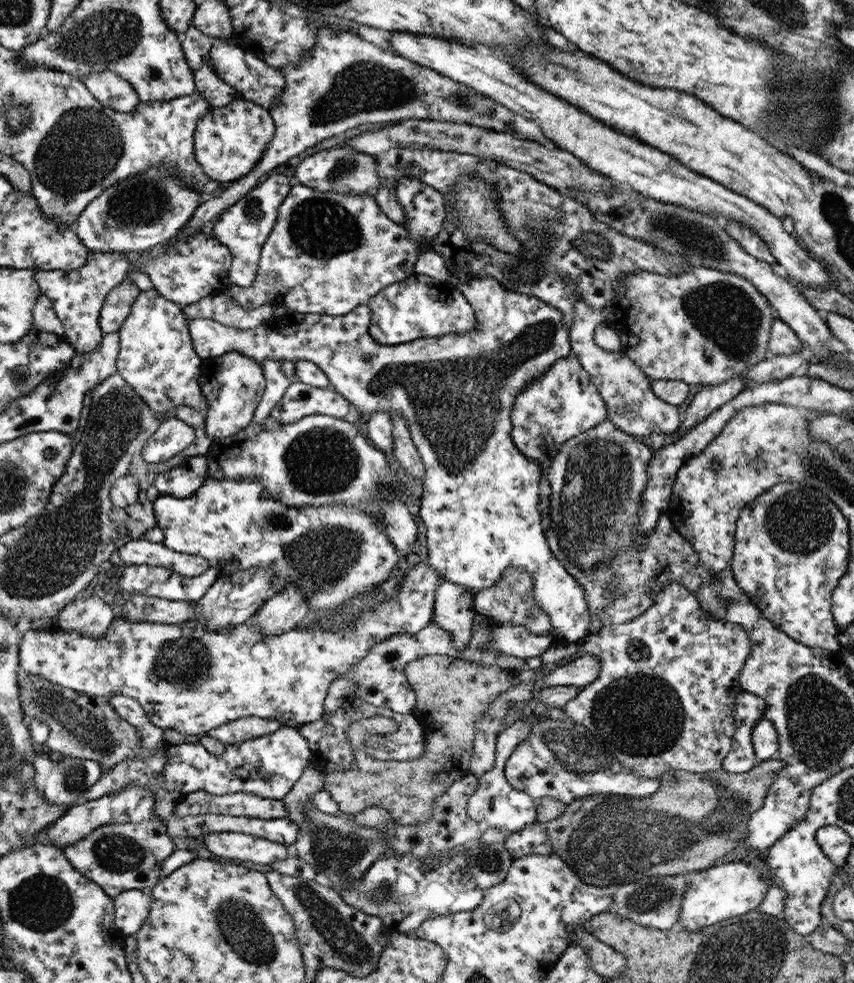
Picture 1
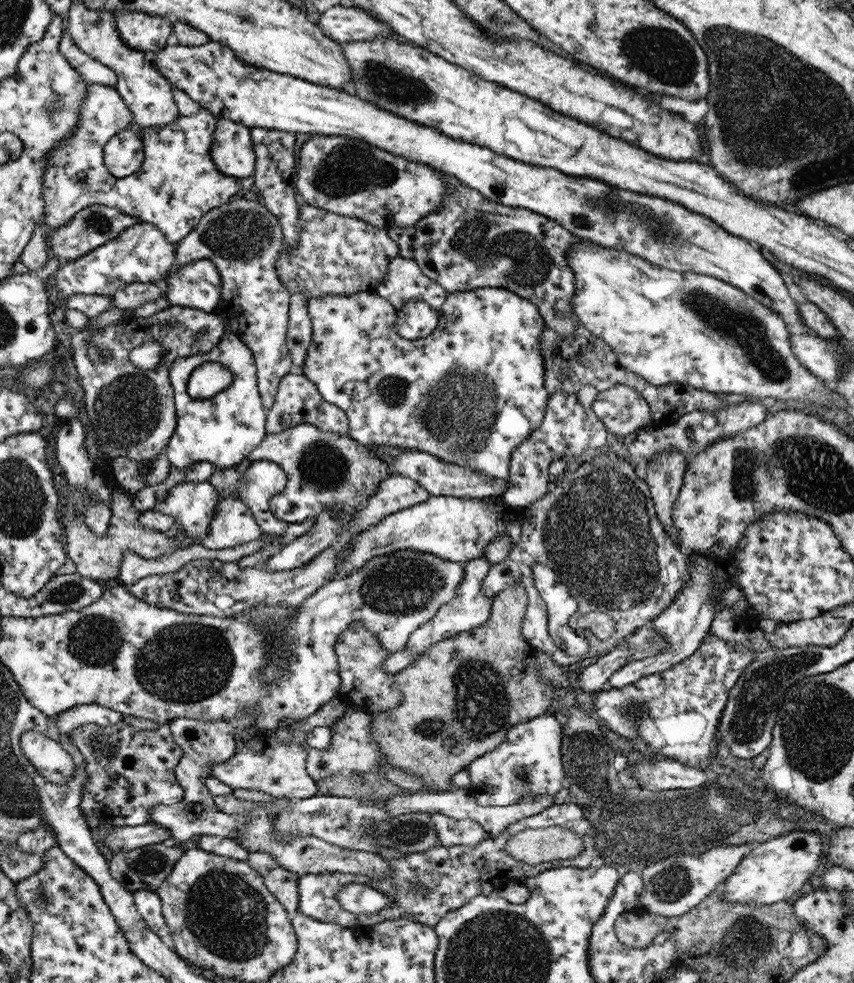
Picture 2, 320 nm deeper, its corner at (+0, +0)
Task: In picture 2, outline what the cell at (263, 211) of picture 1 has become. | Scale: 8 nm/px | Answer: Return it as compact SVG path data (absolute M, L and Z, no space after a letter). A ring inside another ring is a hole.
M244 194L233 202L218 206L216 209L208 210L203 217L185 238L175 243L176 267L183 267L190 262L205 259L216 265L217 272L220 272L221 290L219 306L216 316L221 320L226 332L228 324L225 322L236 322L236 335L240 341L252 351L252 357L256 365L256 386L259 388L260 401L267 412L275 400L280 378L291 372L292 359L287 347L287 330L289 308L289 292L280 277L276 274L275 262L283 249L283 228L280 221L262 203L250 195Z

